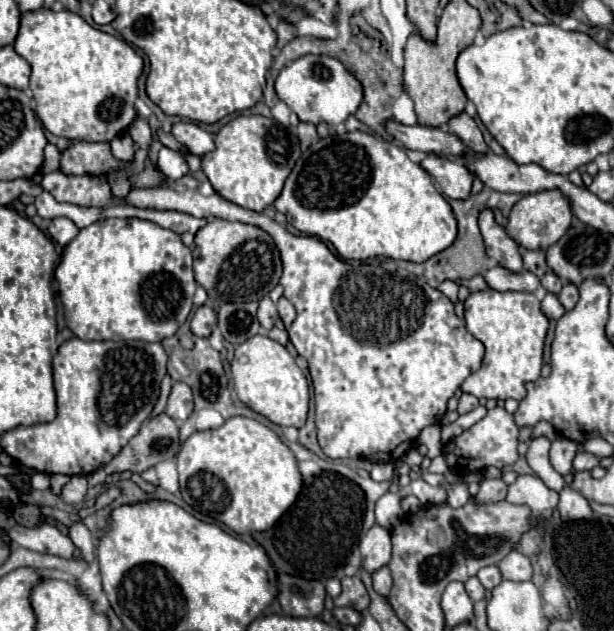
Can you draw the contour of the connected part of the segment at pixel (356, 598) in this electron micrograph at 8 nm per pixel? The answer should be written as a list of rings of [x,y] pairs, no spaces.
[[[352,576],[352,578],[342,578],[342,594],[338,598],[334,598],[334,606],[350,606],[358,612],[364,612],[368,608],[368,594],[366,588],[360,580],[360,576]]]

